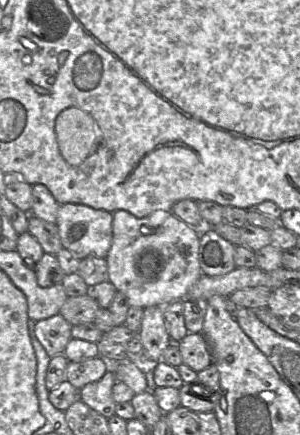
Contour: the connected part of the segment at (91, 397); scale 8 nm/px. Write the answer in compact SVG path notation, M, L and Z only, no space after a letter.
M107 371L100 380L79 390L79 400L108 419L115 415L117 403L112 397L112 388L116 383L115 374Z

